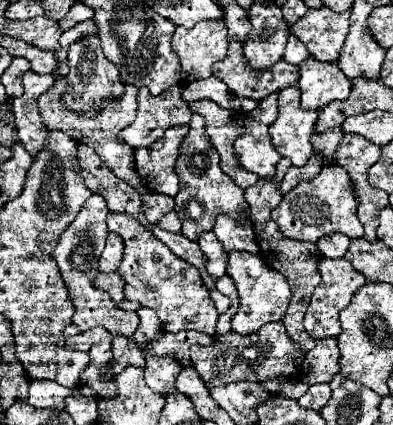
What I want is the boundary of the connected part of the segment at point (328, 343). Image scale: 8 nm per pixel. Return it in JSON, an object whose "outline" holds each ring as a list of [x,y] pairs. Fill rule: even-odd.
{"outline":[[[334,337],[316,339],[316,347],[306,353],[306,359],[302,363],[300,381],[308,385],[330,383],[330,379],[340,371],[338,357],[340,357],[340,351]]]}

